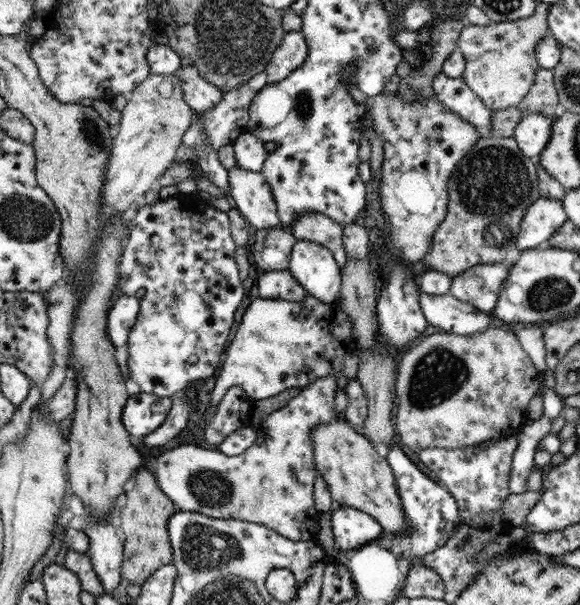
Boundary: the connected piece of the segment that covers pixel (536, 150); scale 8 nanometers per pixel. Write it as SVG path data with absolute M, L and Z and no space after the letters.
M533 113L523 117L515 129L514 138L523 155L536 159L551 139L555 117Z

